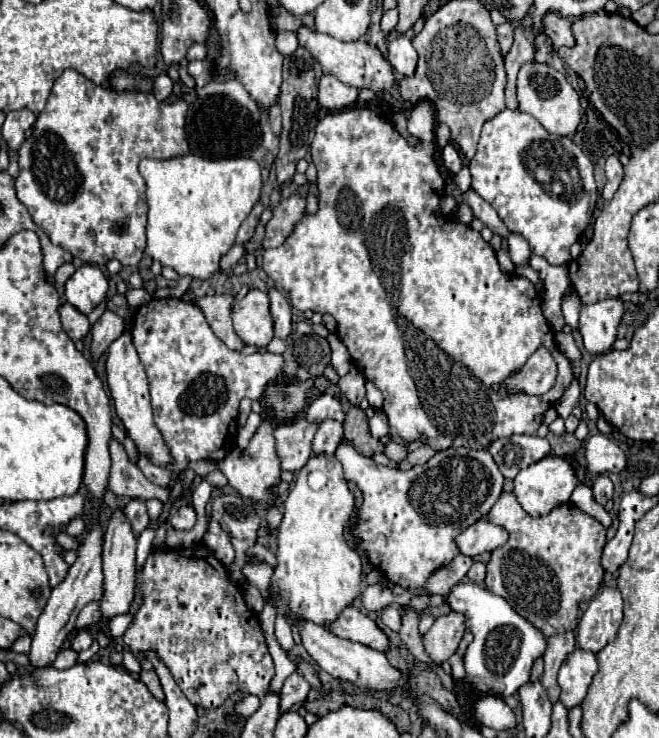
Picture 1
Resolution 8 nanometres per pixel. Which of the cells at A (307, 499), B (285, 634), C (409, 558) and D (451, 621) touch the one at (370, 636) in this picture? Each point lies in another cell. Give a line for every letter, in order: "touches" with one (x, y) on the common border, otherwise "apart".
A: touches (339, 615)
B: apart
C: apart
D: apart

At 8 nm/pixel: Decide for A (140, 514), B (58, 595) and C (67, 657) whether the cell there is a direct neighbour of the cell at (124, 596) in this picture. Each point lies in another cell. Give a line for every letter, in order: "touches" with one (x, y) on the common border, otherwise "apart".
A: touches (128, 524)
B: touches (101, 567)
C: apart

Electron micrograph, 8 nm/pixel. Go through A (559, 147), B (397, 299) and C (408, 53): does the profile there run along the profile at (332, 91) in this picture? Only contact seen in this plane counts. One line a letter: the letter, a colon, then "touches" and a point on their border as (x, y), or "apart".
A: apart
B: touches (341, 109)
C: apart

